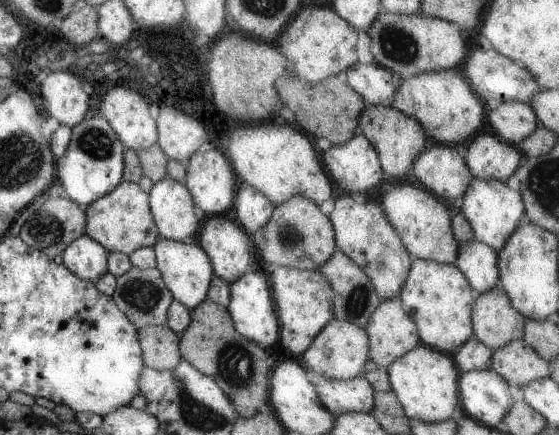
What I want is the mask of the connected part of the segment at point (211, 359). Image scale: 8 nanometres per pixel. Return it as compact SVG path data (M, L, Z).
M208 299L191 310L190 325L179 337L183 359L192 363L200 373L213 377L242 418L254 417L254 413L269 404L269 379L272 365L276 363L274 357L268 357L266 351L260 347L260 344L238 333L225 307Z

